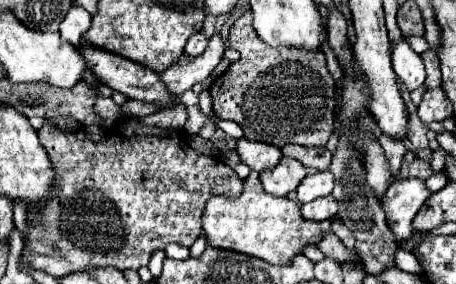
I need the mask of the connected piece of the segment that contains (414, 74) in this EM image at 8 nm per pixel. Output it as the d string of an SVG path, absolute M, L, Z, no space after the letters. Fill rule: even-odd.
M405 38L391 42L391 62L397 78L409 88L415 90L425 82L425 66L421 56L407 44Z

